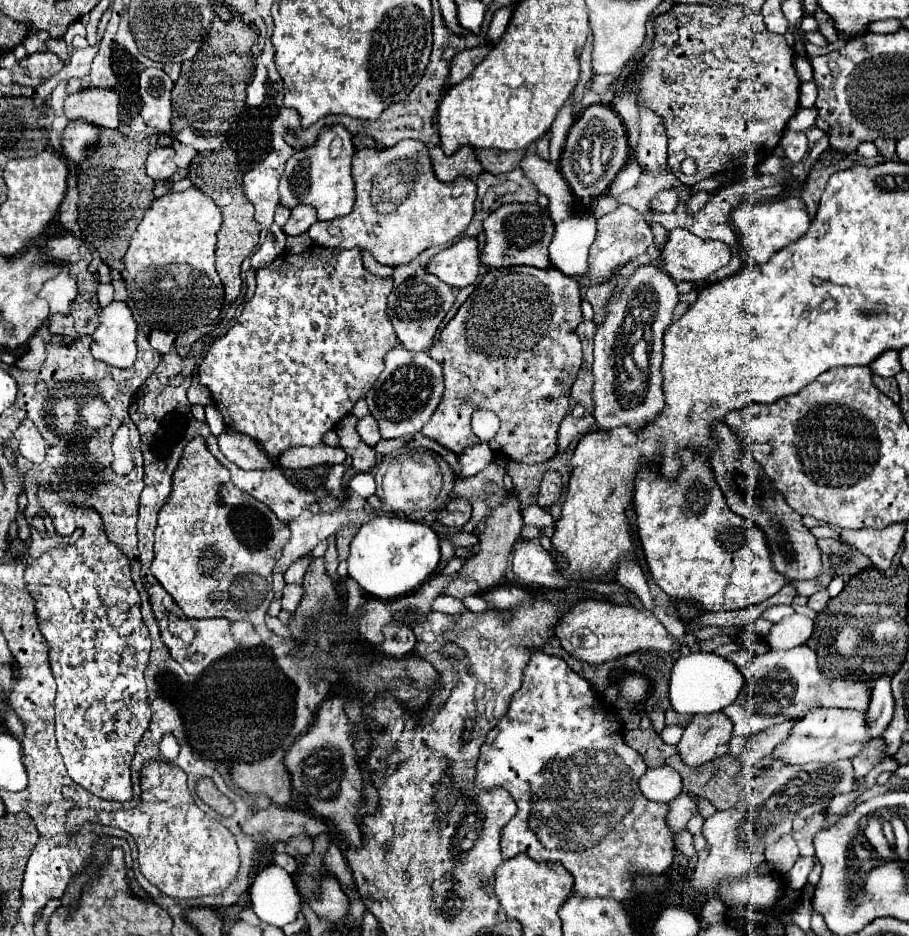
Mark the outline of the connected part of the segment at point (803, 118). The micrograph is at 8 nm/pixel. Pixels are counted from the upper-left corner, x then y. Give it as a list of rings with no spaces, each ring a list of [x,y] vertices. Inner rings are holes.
[[[811,107],[811,109],[797,109],[795,115],[789,119],[787,129],[789,131],[807,131],[809,127],[815,125],[815,117],[817,117],[815,107]]]

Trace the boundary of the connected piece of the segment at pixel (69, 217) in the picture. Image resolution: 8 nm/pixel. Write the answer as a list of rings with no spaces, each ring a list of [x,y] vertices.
[[[75,187],[67,189],[63,203],[59,205],[59,221],[61,225],[71,231],[75,237],[81,237],[79,225],[77,225],[77,201],[79,201],[79,193]]]

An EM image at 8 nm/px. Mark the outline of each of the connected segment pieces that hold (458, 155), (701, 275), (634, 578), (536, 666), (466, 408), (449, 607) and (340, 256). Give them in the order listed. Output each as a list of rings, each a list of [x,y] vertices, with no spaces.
[[[437,145],[429,149],[429,157],[431,157],[435,177],[443,183],[451,183],[461,175],[477,177],[483,173],[483,167],[479,167],[479,161],[475,161],[473,147],[461,147],[459,151],[455,151],[455,155],[447,157],[443,149]]]
[[[673,229],[669,231],[669,239],[659,247],[659,263],[663,269],[675,279],[675,281],[689,281],[689,283],[701,283],[707,279],[707,275],[715,273],[721,269],[729,259],[731,251],[725,243],[721,241],[711,241],[711,239],[699,239],[693,233],[687,233],[683,229]]]
[[[623,557],[621,563],[619,563],[619,569],[617,569],[617,581],[627,587],[629,591],[637,593],[637,597],[641,599],[641,603],[645,605],[647,611],[653,611],[653,597],[651,597],[651,591],[649,591],[649,585],[647,585],[647,579],[641,571],[641,567],[637,565],[637,561],[633,557]]]
[[[533,651],[531,653],[531,659],[529,659],[529,663],[525,667],[525,673],[523,673],[523,685],[519,689],[519,695],[513,695],[509,713],[487,735],[487,741],[483,743],[481,755],[479,755],[479,761],[477,761],[477,781],[475,783],[479,785],[479,789],[503,787],[503,789],[507,789],[511,793],[511,797],[517,803],[517,813],[513,815],[513,819],[501,831],[501,851],[503,851],[505,859],[511,859],[511,857],[515,857],[519,853],[527,853],[535,861],[561,863],[575,877],[575,891],[579,895],[583,895],[583,897],[609,897],[609,899],[617,899],[617,901],[631,899],[635,873],[639,873],[639,875],[659,875],[659,873],[665,873],[669,869],[669,865],[673,861],[675,843],[671,839],[669,827],[665,827],[667,805],[649,801],[639,791],[639,779],[647,771],[647,765],[643,763],[643,757],[635,749],[631,749],[629,745],[623,743],[621,731],[623,731],[621,723],[613,721],[607,715],[605,705],[595,697],[595,693],[589,687],[589,683],[583,677],[579,677],[577,673],[573,673],[561,657],[545,655],[543,651]]]
[[[555,267],[491,269],[441,331],[439,341],[429,349],[429,355],[443,367],[445,395],[425,423],[423,433],[449,451],[459,453],[463,447],[479,443],[479,437],[471,431],[471,413],[475,409],[489,409],[501,419],[499,433],[489,441],[495,455],[527,465],[545,463],[555,457],[557,429],[567,415],[569,391],[581,367],[581,341],[575,333],[581,321],[579,283],[559,275]]]
[[[447,595],[435,599],[435,603],[431,605],[431,609],[433,609],[433,611],[441,611],[441,613],[449,613],[449,615],[467,611],[459,599],[455,599],[455,597],[447,597]]]
[[[313,245],[313,249],[307,249],[303,255],[287,255],[287,253],[283,253],[269,267],[259,269],[257,271],[257,291],[255,291],[255,297],[245,305],[243,313],[239,315],[237,323],[227,331],[227,335],[223,335],[221,339],[217,339],[217,341],[213,341],[209,345],[207,355],[199,363],[199,373],[197,373],[199,375],[199,383],[205,385],[211,391],[213,403],[221,411],[225,425],[235,429],[235,431],[241,431],[241,433],[253,437],[255,441],[259,441],[261,449],[271,459],[277,459],[285,449],[291,449],[291,447],[299,447],[299,445],[313,447],[313,445],[321,443],[323,435],[327,431],[331,431],[335,427],[335,423],[339,423],[339,419],[349,415],[353,405],[361,397],[367,395],[367,391],[373,387],[375,379],[383,371],[385,353],[391,351],[397,345],[395,331],[393,331],[391,321],[387,319],[387,313],[385,313],[387,295],[391,293],[391,289],[393,289],[393,279],[375,277],[375,275],[365,271],[363,261],[361,261],[361,249],[341,249],[341,251],[331,251],[329,253],[323,247],[319,247],[319,245]]]

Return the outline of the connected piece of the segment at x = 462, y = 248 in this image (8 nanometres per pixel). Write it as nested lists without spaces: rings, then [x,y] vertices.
[[[463,237],[455,245],[439,251],[429,263],[427,273],[439,277],[449,287],[461,289],[475,281],[479,271],[479,251],[477,241],[473,237]]]

